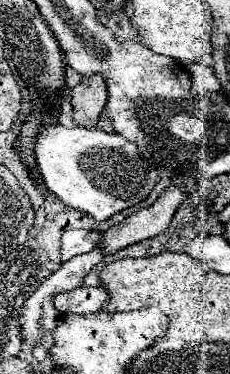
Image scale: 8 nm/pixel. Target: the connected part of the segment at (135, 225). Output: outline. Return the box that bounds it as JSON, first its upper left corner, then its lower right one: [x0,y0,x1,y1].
[100,187,186,255]

